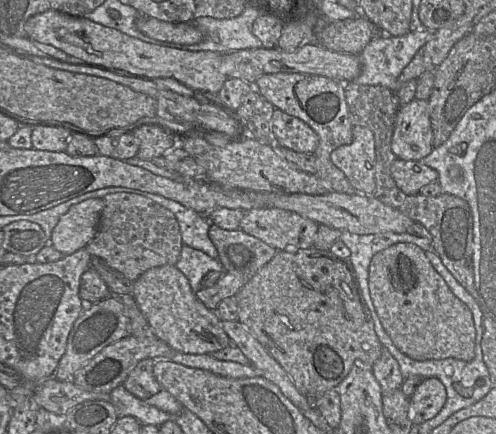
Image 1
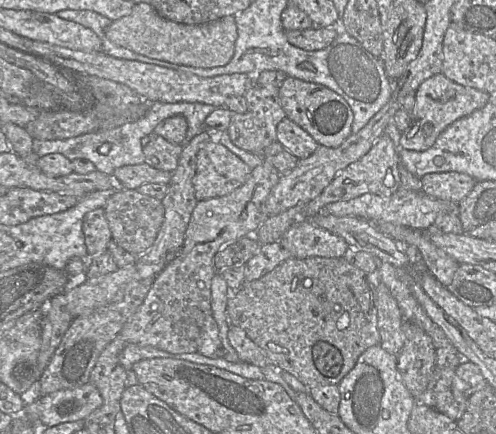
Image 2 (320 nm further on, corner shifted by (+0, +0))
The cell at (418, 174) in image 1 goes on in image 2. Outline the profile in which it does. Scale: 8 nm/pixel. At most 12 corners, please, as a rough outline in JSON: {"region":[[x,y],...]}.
{"region":[[460,172],[420,178],[421,191],[459,203],[477,180]]}

